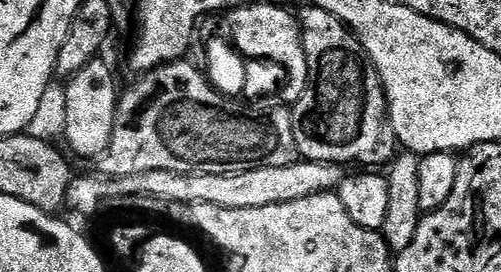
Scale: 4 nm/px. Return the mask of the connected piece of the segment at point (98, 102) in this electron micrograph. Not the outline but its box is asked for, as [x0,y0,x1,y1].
[65,59,119,158]

